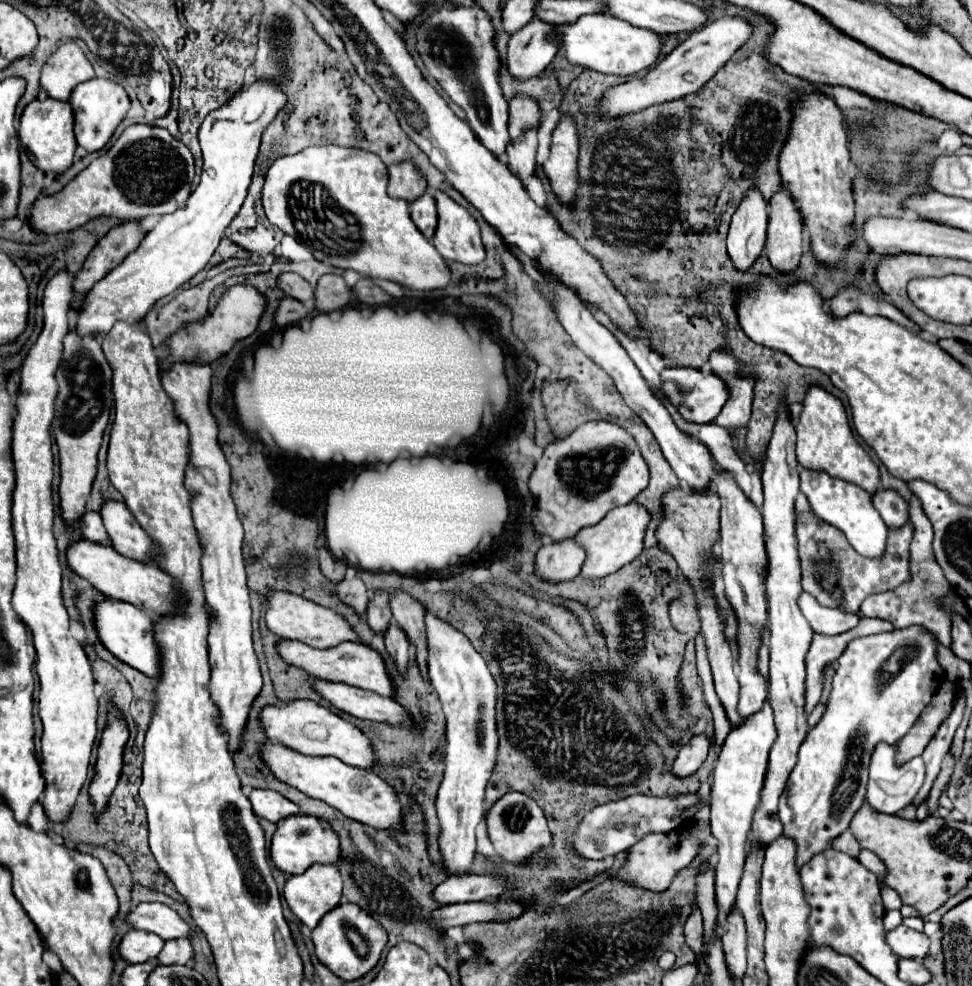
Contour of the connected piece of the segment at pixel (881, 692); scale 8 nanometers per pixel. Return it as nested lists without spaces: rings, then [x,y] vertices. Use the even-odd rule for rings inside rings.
[[[909,626],[909,628],[897,628],[891,632],[855,638],[847,644],[843,654],[839,656],[837,672],[833,676],[831,696],[827,702],[827,712],[823,714],[821,722],[807,732],[797,754],[797,764],[789,774],[785,790],[781,792],[779,818],[783,824],[783,834],[797,842],[797,866],[809,862],[809,858],[815,856],[817,852],[831,848],[831,840],[849,828],[853,814],[865,800],[867,768],[875,744],[881,740],[889,744],[901,740],[901,736],[905,736],[905,732],[909,732],[909,728],[915,724],[917,716],[921,714],[921,708],[929,704],[933,692],[941,686],[941,682],[945,682],[945,670],[937,660],[937,648],[939,648],[939,640],[937,636],[933,636],[933,632],[921,626]],[[855,738],[857,738],[857,750],[855,750],[855,774],[853,774],[851,770],[847,770],[847,766],[851,760],[851,746]]]

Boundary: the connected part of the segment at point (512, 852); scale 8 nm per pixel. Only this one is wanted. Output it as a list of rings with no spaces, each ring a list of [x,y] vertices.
[[[507,792],[505,796],[501,796],[487,812],[485,812],[485,824],[487,824],[487,832],[489,832],[489,840],[495,848],[495,852],[515,864],[527,864],[527,860],[533,858],[533,854],[537,854],[543,848],[553,846],[553,836],[549,832],[547,826],[547,818],[543,814],[543,810],[537,806],[537,802],[531,796],[525,796],[521,792]]]

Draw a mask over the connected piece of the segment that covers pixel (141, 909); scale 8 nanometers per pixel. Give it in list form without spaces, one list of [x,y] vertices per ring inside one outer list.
[[[141,902],[125,918],[129,928],[141,928],[161,936],[163,940],[183,938],[191,934],[191,928],[179,918],[175,910],[159,902]]]

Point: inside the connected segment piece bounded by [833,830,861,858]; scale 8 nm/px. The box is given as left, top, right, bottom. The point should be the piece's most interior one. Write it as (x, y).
(846, 843)

